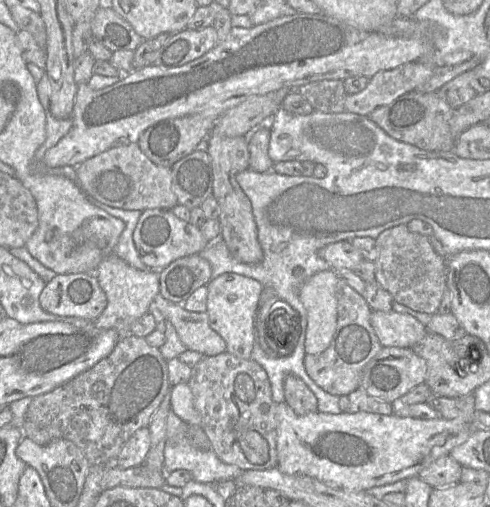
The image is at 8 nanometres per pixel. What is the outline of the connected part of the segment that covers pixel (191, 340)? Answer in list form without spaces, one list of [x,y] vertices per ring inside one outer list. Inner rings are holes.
[[[160,294],[155,298],[155,305],[173,324],[187,350],[203,356],[216,356],[226,351],[226,342],[210,327],[206,311],[188,311],[182,304],[171,302]]]

